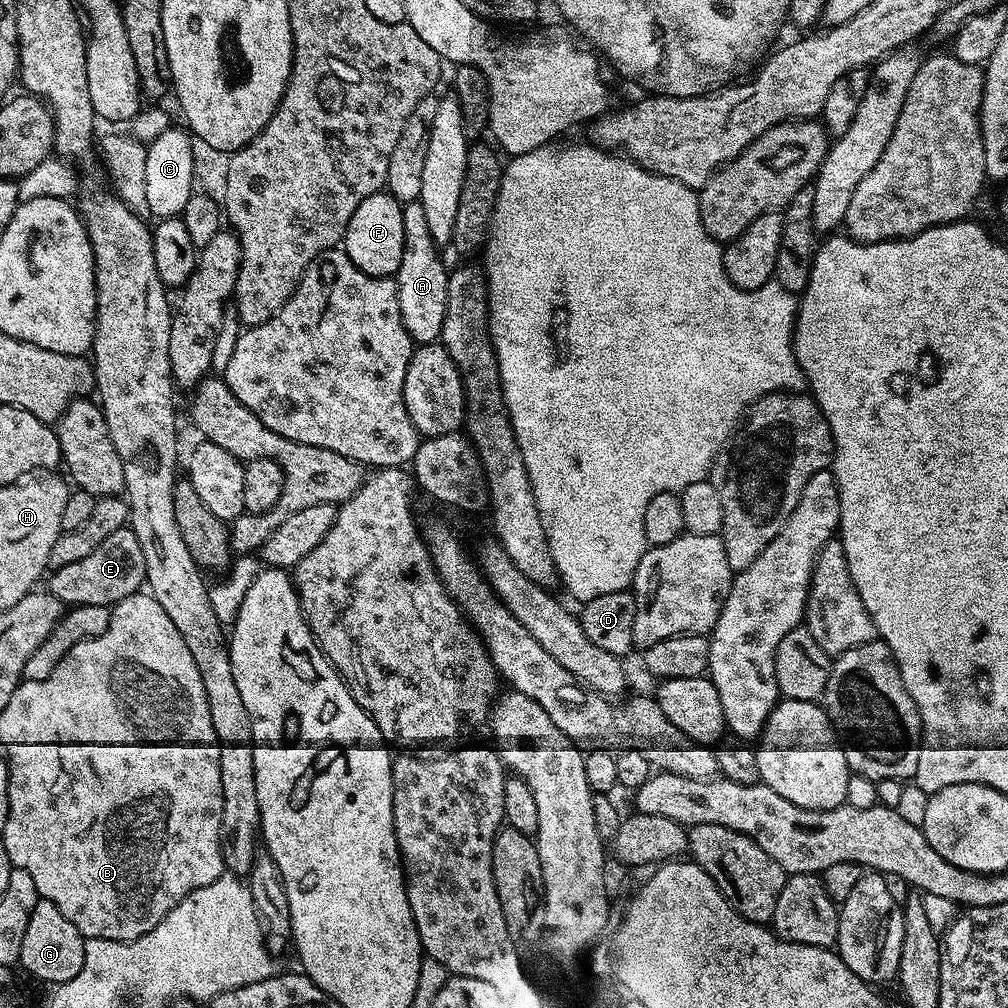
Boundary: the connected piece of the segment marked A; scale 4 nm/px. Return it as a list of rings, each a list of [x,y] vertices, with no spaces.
[[[419,202],[403,205],[404,249],[400,269],[395,274],[398,302],[402,306],[402,320],[410,338],[416,344],[435,344],[440,339],[442,318],[446,318],[446,294],[449,269],[440,261],[441,249],[430,238],[426,227],[426,213]]]

